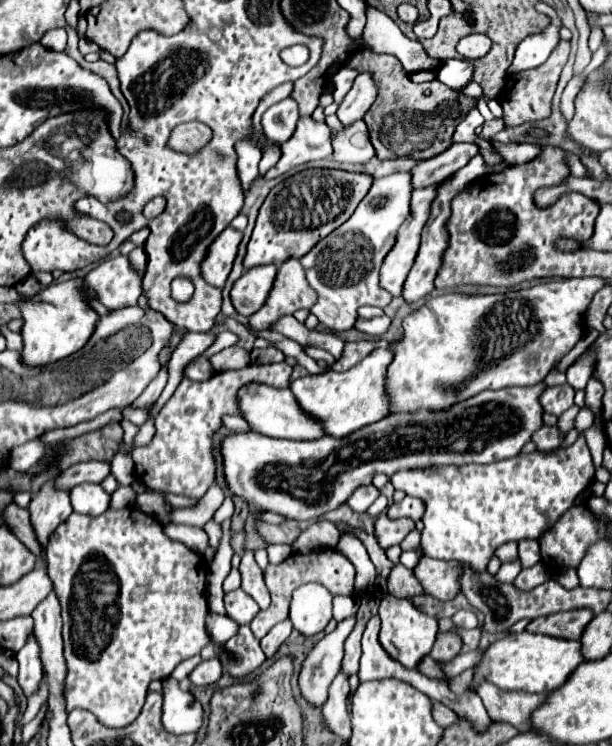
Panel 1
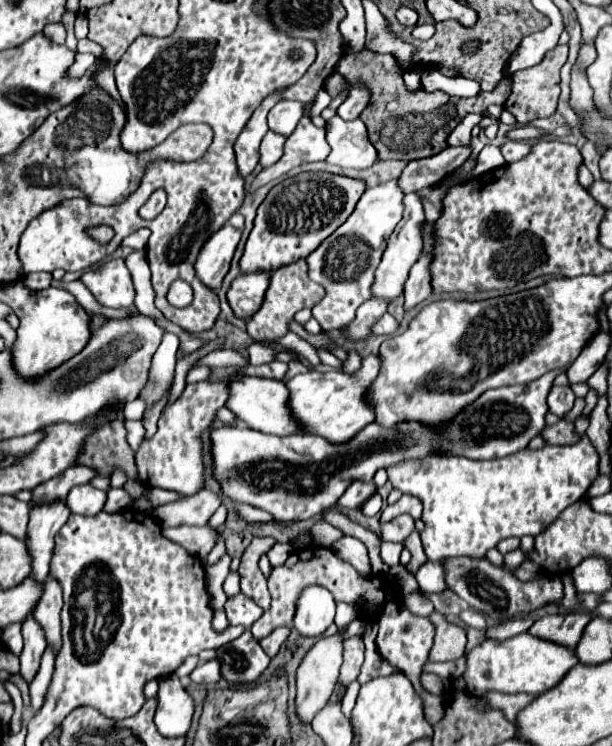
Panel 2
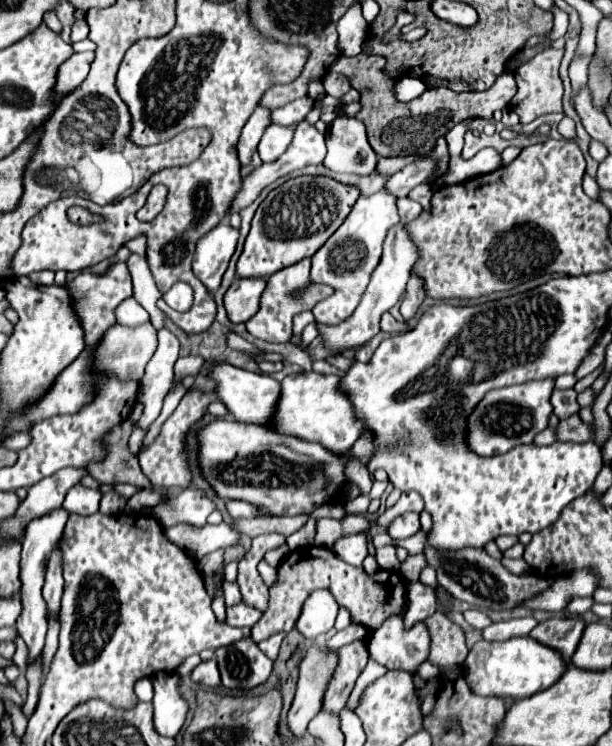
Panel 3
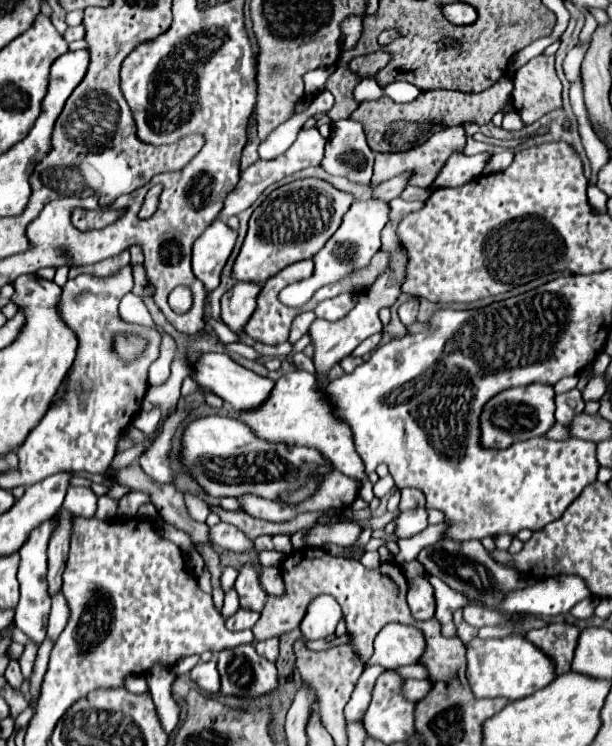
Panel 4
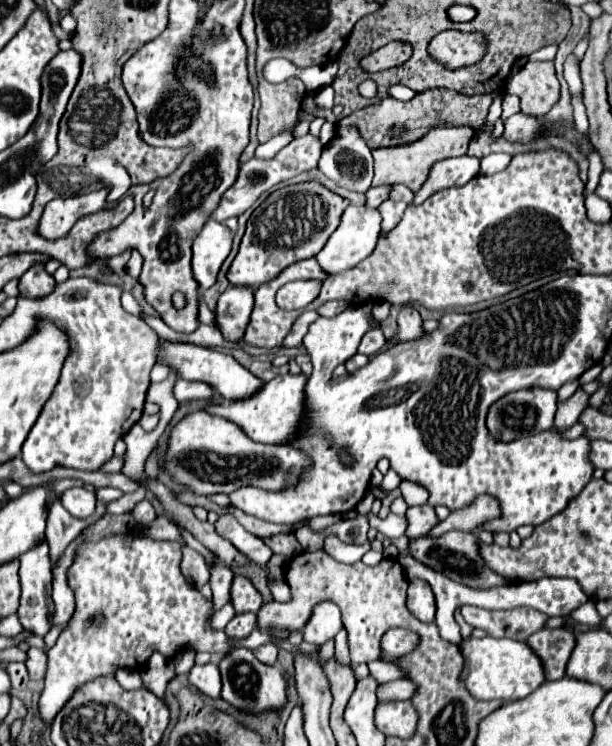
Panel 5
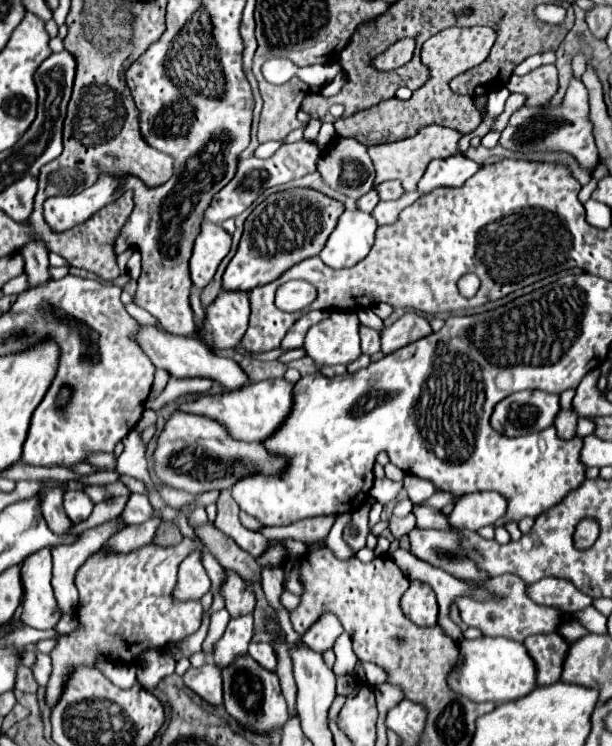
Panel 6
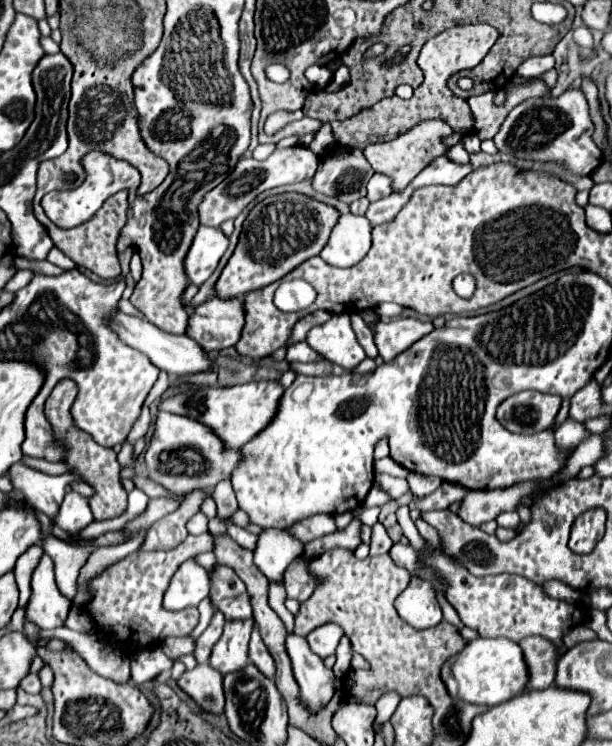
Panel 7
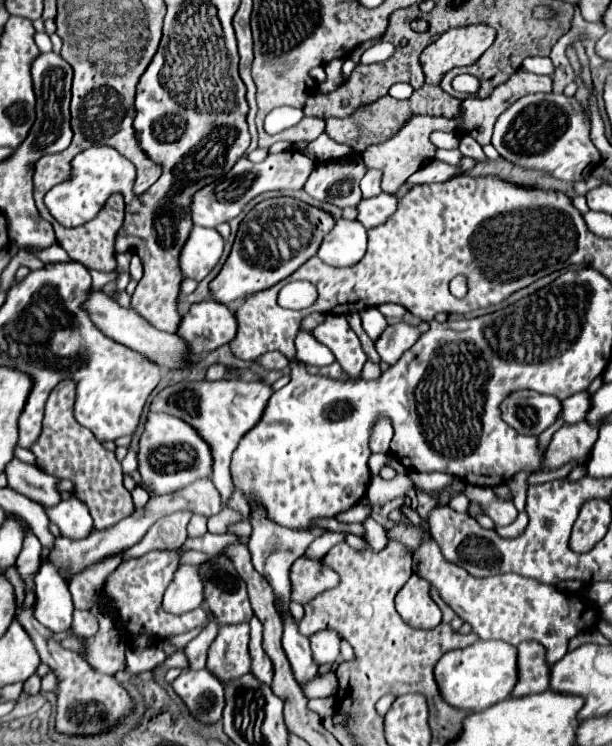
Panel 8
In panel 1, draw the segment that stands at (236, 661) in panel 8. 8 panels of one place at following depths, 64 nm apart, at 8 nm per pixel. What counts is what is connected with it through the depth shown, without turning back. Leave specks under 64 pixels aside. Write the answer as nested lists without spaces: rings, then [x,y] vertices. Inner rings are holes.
[[[234,590],[234,592],[228,592],[224,596],[224,604],[226,604],[226,614],[238,624],[238,626],[244,626],[244,624],[250,624],[256,614],[260,612],[258,604],[242,590]]]

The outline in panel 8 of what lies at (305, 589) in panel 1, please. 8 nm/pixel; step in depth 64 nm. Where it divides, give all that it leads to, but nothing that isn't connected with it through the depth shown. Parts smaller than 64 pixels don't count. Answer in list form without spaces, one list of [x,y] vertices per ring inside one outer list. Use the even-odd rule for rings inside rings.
[[[322,630],[310,636],[312,656],[316,664],[332,664],[340,656],[340,636],[334,630]]]

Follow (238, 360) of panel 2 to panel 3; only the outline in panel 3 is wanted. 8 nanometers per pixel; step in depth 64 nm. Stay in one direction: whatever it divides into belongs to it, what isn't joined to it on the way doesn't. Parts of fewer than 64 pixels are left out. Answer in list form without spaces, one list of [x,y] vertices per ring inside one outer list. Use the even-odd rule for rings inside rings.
[[[184,356],[178,358],[174,364],[174,380],[172,380],[172,388],[176,388],[186,376],[196,376],[200,372],[204,364],[202,356]]]

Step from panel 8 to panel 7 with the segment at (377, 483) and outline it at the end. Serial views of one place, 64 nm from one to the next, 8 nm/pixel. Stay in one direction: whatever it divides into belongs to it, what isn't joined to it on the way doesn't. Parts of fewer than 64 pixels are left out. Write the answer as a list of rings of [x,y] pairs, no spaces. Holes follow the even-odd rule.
[[[374,483],[365,498],[363,505],[365,507],[381,507],[388,501],[390,501],[389,496],[380,490],[379,487]]]

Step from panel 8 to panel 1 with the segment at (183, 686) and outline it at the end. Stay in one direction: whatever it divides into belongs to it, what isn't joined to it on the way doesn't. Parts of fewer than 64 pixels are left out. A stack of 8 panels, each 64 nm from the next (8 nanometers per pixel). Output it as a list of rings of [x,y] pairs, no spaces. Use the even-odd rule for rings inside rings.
[[[212,658],[212,660],[202,660],[194,672],[190,674],[190,680],[192,684],[196,686],[210,686],[214,684],[216,680],[220,680],[222,676],[222,666],[220,666],[220,660],[218,658]]]

